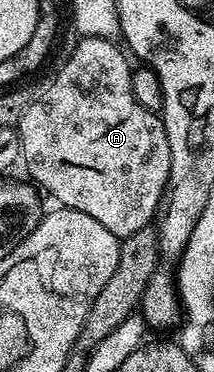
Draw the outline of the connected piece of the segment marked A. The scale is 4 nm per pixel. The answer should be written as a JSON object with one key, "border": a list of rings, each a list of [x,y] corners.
{"border":[[[85,36],[77,39],[77,41],[77,44],[72,48],[72,53],[68,56],[68,61],[57,70],[56,77],[51,77],[48,80],[46,90],[32,103],[30,110],[26,110],[26,114],[22,114],[18,125],[22,164],[28,167],[29,174],[41,184],[39,187],[45,193],[48,191],[56,199],[57,205],[82,210],[82,214],[90,214],[90,218],[102,222],[102,226],[106,226],[106,230],[110,230],[110,234],[123,238],[134,234],[134,230],[149,227],[157,219],[160,201],[164,199],[166,182],[170,178],[170,166],[172,165],[170,142],[164,129],[163,119],[157,113],[146,110],[146,106],[142,106],[142,102],[138,102],[138,98],[134,98],[134,90],[132,89],[133,65],[128,64],[129,57],[126,55],[125,49],[119,43],[116,45],[116,42],[112,40],[103,40],[93,36]]]}

